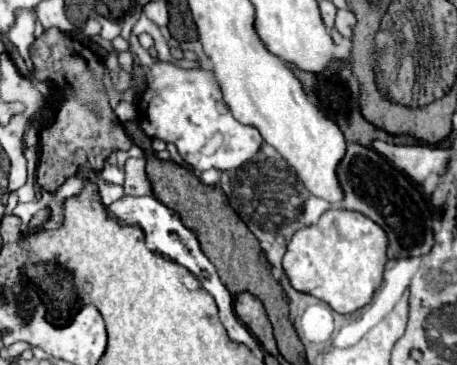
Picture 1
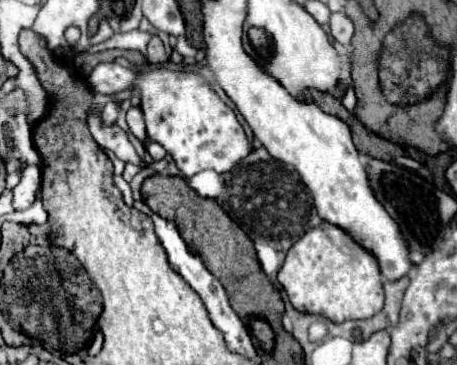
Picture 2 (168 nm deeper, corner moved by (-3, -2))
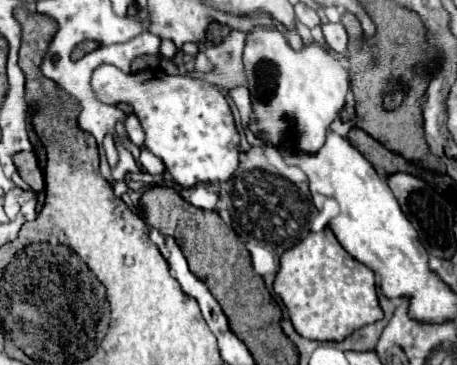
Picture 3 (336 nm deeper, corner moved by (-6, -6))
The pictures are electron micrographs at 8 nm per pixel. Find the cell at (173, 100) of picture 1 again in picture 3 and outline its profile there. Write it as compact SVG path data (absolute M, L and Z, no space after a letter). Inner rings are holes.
M104 64L92 74L92 90L104 104L126 102L132 106L146 132L144 148L164 162L178 186L226 182L238 168L240 136L220 88L194 76L168 76L150 70L124 74L116 66Z

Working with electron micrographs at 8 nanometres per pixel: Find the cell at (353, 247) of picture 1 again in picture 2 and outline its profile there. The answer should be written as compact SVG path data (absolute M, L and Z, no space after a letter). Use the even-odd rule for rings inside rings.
M323 222L319 228L313 228L305 232L287 252L287 258L279 270L277 280L285 288L291 304L299 308L301 312L313 312L313 314L323 314L333 322L345 322L345 320L361 320L361 318L371 318L383 308L383 284L381 284L381 272L379 272L379 262L377 258L357 244L353 236L329 222Z

